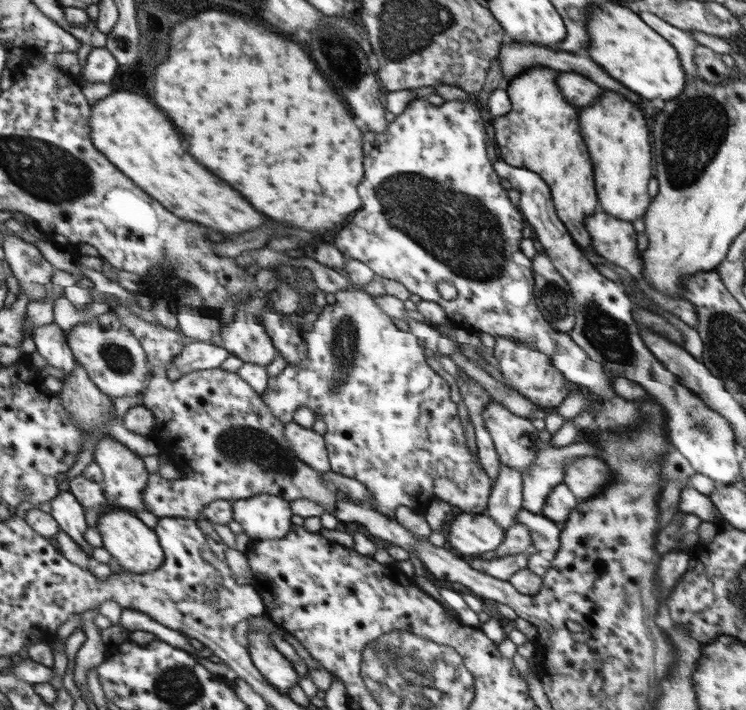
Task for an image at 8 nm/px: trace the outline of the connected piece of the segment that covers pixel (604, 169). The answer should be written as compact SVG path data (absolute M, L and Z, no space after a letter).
M604 90L594 104L582 108L582 132L586 132L586 144L594 152L594 168L598 168L598 184L602 184L600 210L633 224L650 204L646 186L652 178L652 148L642 110L622 94Z

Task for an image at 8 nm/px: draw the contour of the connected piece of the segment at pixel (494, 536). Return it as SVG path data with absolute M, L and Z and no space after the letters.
M461 513L449 520L448 540L460 554L481 555L497 550L506 539L504 530L492 517L474 513Z

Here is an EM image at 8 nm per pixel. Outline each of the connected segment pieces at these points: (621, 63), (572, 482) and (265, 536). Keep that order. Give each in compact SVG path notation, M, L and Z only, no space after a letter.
M598 2L588 8L588 54L612 78L644 98L662 98L669 101L685 90L687 75L680 54L669 40L654 32L638 14L612 2Z
M584 455L565 466L563 482L575 497L587 499L601 491L612 477L611 468L602 459Z
M267 492L235 501L235 520L256 541L286 538L295 526L291 501Z

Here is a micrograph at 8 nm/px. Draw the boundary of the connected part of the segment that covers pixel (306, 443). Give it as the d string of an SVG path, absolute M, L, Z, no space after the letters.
M296 421L287 425L286 436L296 454L314 470L318 472L331 470L324 436L316 433L312 427L306 428Z

